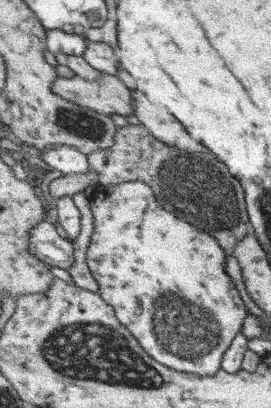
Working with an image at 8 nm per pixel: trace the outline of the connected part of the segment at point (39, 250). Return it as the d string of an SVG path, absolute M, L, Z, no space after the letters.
M42 221L32 230L31 253L41 262L67 271L76 263L73 241L62 238L56 226L47 221Z

